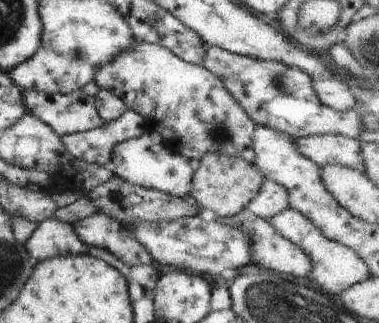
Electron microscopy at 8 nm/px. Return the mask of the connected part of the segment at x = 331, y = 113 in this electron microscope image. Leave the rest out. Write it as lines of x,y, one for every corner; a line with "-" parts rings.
217,46
208,48
201,66
221,80
235,101
259,125
285,132
291,138
335,134
358,139
361,133
361,112
356,109
338,112
322,104
313,89
313,78
302,69
290,68
278,61
242,56

